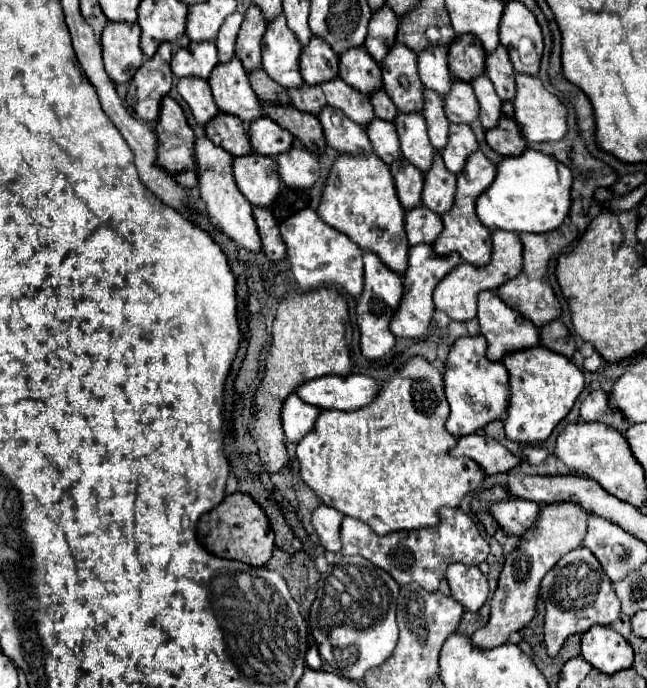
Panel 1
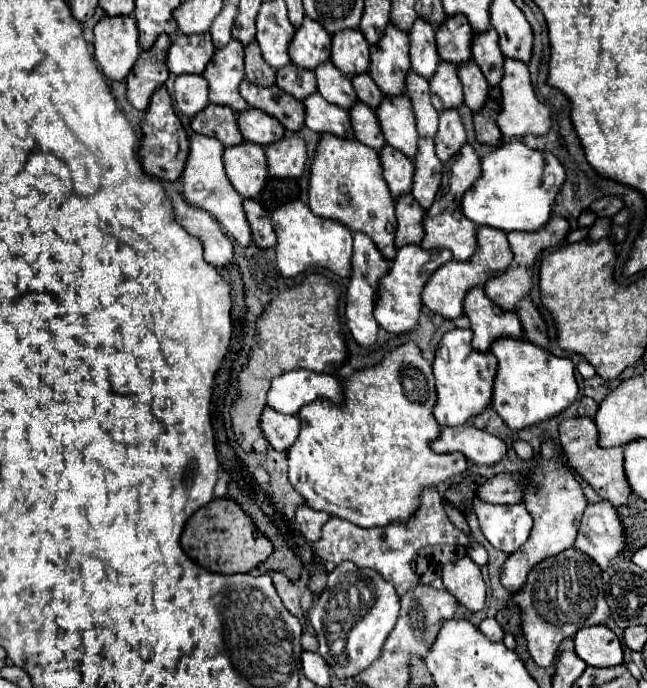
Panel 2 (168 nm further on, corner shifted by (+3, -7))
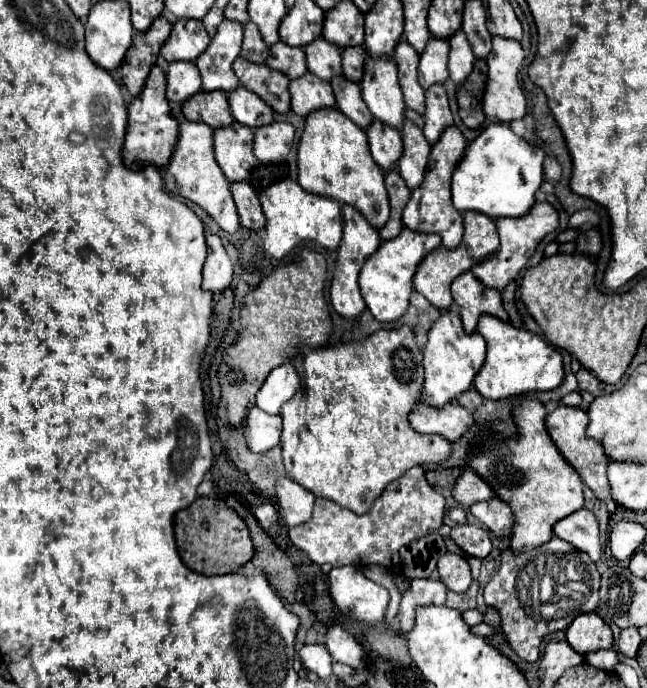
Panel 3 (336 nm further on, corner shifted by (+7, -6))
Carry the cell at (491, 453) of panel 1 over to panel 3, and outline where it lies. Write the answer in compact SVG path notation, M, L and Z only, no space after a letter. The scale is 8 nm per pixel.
M457 400L449 402L443 408L433 408L419 402L417 408L411 412L409 422L415 432L437 434L449 442L459 440L471 426L475 426L473 416Z

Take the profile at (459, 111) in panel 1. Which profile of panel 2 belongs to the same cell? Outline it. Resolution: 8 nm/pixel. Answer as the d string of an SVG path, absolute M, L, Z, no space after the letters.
M441 61L437 71L429 79L431 87L431 103L437 111L443 109L457 109L463 103L463 87L457 77L457 67L449 61Z

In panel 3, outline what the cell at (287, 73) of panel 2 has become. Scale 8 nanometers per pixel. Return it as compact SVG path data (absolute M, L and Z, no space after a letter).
M277 42L269 50L267 66L271 70L283 72L289 80L297 80L307 74L307 64L305 64L305 52L301 48L291 48L283 42Z

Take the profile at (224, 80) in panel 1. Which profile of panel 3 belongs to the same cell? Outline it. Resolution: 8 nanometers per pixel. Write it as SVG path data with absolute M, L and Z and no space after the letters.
M223 20L215 38L211 38L209 48L195 62L201 72L205 92L221 90L231 94L235 88L239 88L239 80L233 74L231 66L239 56L241 40L243 26L239 22Z

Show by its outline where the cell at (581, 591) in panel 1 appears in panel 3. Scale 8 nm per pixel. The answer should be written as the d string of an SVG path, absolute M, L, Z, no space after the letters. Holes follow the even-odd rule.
M553 538L549 544L543 544L531 552L525 552L521 556L513 556L511 550L503 550L503 562L493 580L485 586L485 602L487 606L493 606L501 614L501 626L503 634L517 652L519 658L525 662L537 662L541 656L541 642L547 634L557 630L567 630L569 624L581 616L595 612L599 604L599 580L601 574L597 572L591 558L575 550L571 544L563 542L561 538ZM545 576L551 576L553 592L549 600L545 602L541 598L541 582ZM549 602L557 604L557 614L549 616L547 606Z

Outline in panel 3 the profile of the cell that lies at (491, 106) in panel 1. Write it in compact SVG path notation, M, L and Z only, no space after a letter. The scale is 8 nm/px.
M455 32L449 38L449 46L451 46L451 52L449 52L449 78L455 82L455 86L461 86L469 78L469 72L473 72L475 56L473 56L471 46L469 46L463 32Z

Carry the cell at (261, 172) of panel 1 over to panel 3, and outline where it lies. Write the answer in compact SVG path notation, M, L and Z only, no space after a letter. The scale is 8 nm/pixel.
M243 124L215 130L215 158L229 182L247 180L257 166L253 154L253 130Z

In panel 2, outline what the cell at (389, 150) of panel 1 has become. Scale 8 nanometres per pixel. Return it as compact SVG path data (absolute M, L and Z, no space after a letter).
M361 101L353 103L353 109L349 109L349 119L351 119L351 127L353 133L359 141L363 141L365 145L369 145L375 151L381 151L381 147L385 145L385 137L381 133L377 115L373 113L373 109L369 109L369 105L363 105Z

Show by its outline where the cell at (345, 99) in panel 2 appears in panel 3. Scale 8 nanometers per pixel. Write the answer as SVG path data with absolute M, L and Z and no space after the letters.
M323 38L309 44L305 48L305 56L307 56L309 72L313 72L317 78L325 82L331 82L333 76L339 76L343 72L341 70L341 62L343 62L341 52Z

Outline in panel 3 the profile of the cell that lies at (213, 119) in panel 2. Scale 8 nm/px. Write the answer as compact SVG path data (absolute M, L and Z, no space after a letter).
M201 92L183 104L183 116L191 122L205 122L213 130L233 124L225 92Z

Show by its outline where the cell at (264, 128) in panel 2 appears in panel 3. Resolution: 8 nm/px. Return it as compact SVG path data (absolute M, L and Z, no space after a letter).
M237 88L233 96L229 96L229 106L233 118L249 128L261 128L273 122L273 110L257 94L245 88Z

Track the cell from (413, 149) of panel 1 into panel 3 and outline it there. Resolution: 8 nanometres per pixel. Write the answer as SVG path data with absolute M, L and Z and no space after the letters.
M365 58L365 78L361 82L361 92L375 120L395 130L403 128L403 92L397 78L397 64L393 64L391 58Z

